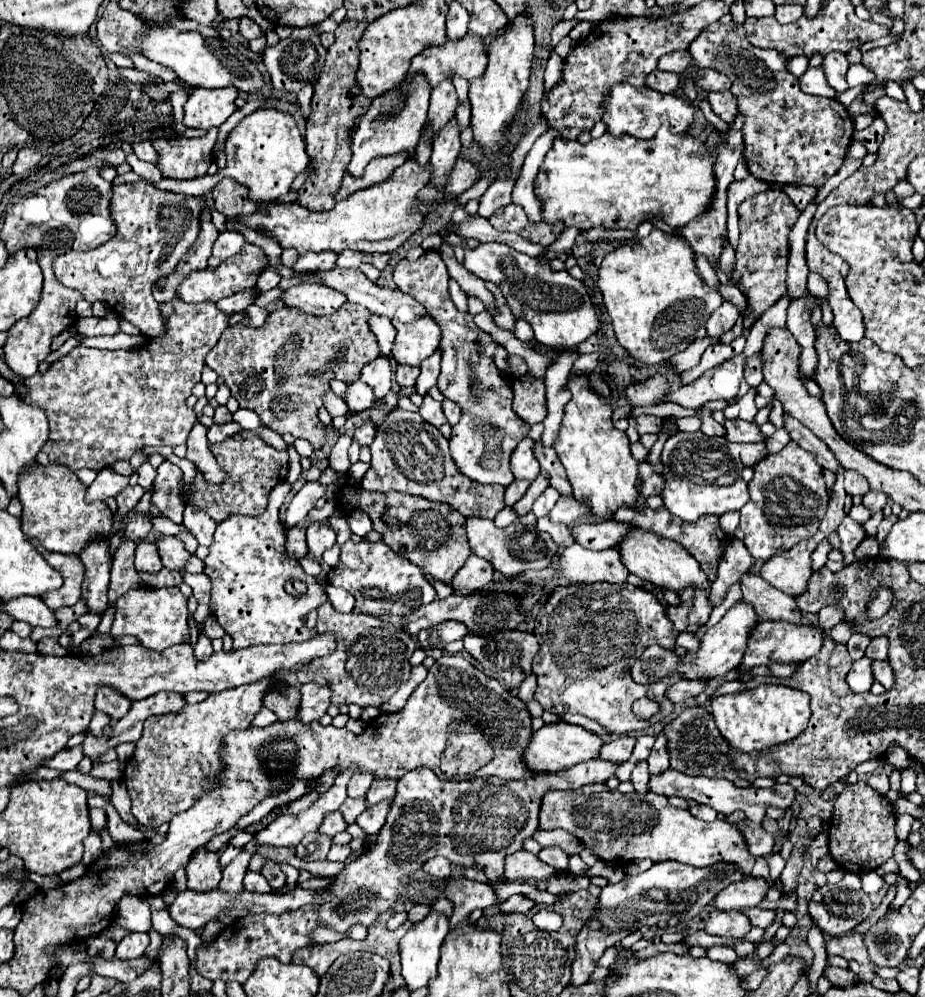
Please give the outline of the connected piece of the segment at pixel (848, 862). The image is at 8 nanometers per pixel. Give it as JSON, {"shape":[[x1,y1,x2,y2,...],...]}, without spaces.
{"shape":[[858,781,856,785,848,785,834,799,834,813,828,829,830,855,844,871,850,873,874,871,892,857,892,851,898,843,894,825,896,825,896,811,888,799,884,799,880,793,876,793,862,781]]}

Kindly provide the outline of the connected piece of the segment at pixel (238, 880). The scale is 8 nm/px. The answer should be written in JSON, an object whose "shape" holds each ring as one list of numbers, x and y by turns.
{"shape":[[246,851,240,853,238,857,232,859,232,863,224,869,222,873,222,881,220,881,220,889,226,891,226,893,240,893,244,889,242,885,242,879,246,875,246,867,248,867,248,861,250,861,252,855,248,855]]}

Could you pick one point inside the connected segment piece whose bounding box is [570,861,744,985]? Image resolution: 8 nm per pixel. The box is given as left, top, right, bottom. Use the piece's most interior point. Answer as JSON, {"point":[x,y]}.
{"point":[668,889]}

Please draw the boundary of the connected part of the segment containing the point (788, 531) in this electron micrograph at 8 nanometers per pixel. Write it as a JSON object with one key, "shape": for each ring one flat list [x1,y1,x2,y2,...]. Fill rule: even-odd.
{"shape":[[790,441,780,453,770,453,760,463,754,465,754,477,748,483,748,493,750,493,750,501,740,509,740,531,744,533,742,541,746,549,758,561,768,561,772,555,788,551,802,539,814,535,828,507,828,493,826,493,822,467,816,463,816,459,808,451,804,451,802,447,796,447,794,441]]}

